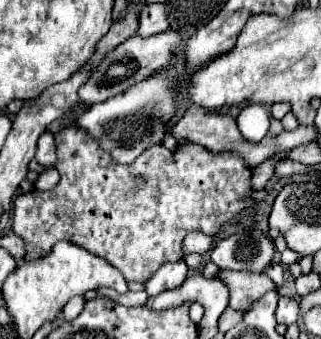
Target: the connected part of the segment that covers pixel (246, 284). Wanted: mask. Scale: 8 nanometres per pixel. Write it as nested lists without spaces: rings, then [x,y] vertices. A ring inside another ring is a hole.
[[[218,271],[216,279],[220,279],[230,291],[230,307],[238,311],[246,311],[252,301],[260,299],[266,291],[276,289],[272,279],[266,273],[248,273],[248,271]]]

